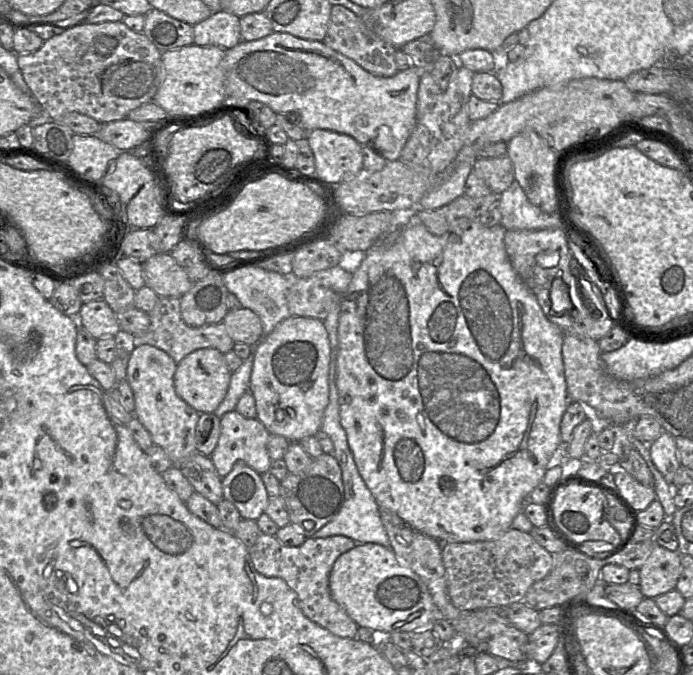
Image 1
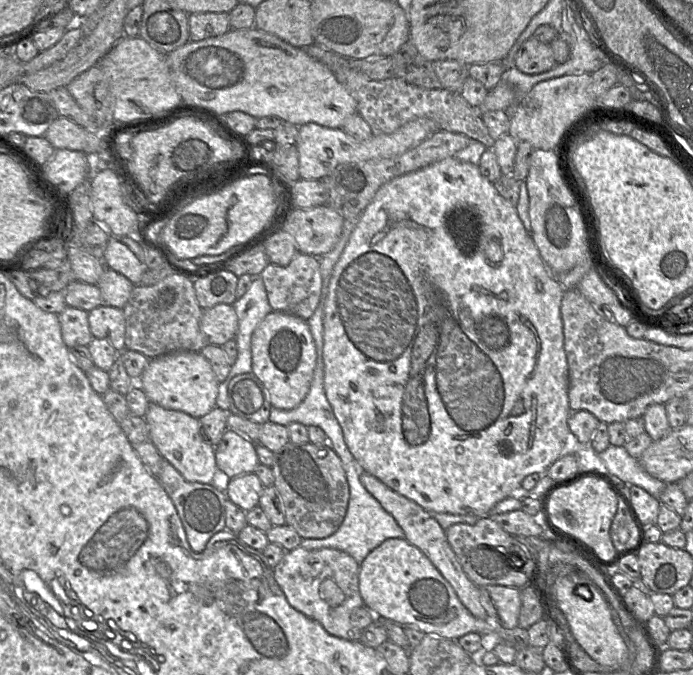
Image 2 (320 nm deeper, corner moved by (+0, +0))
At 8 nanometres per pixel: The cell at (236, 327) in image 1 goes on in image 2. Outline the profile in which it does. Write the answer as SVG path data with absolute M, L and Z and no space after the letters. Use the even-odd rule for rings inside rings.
M219 303L203 309L200 319L201 331L208 343L222 346L230 339L235 339L238 330L238 318L233 305Z

